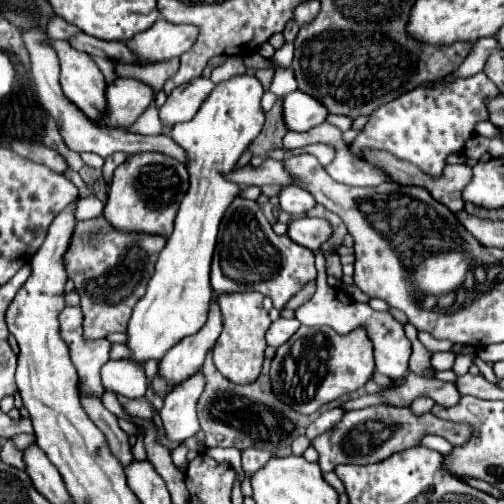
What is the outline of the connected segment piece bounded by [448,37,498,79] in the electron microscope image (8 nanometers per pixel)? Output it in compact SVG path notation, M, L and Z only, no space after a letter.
M486 37L484 41L476 41L470 49L470 55L464 59L464 63L458 67L458 71L454 71L452 75L448 75L448 79L454 79L454 77L468 77L468 75L474 75L478 71L482 71L488 55L498 47L496 39L494 37Z

